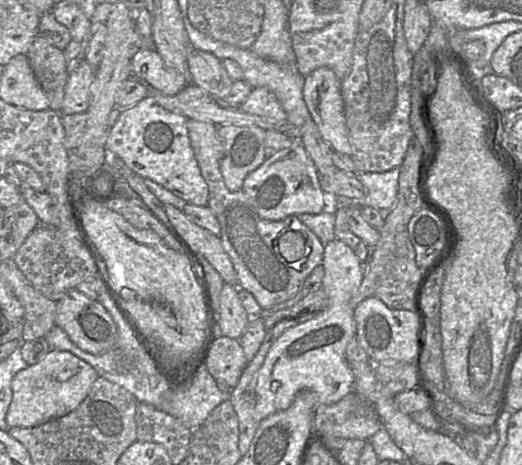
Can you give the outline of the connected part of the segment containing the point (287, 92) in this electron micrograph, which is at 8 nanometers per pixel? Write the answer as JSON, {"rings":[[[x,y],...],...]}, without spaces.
{"rings":[[[253,51],[247,52],[247,56],[236,56],[236,62],[243,70],[243,78],[253,88],[265,87],[272,91],[282,104],[288,120],[297,128],[302,128],[312,116],[303,98],[303,85],[305,77],[298,70],[296,61],[291,63],[278,63],[263,59]]]}

